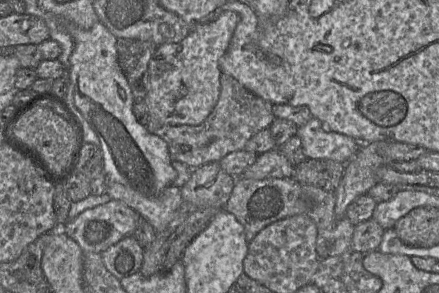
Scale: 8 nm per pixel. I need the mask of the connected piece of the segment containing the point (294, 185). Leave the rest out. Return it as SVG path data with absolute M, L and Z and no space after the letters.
M238 177L224 210L233 214L243 225L246 240L250 242L264 227L293 215L310 217L317 227L316 251L319 259L339 256L351 249L355 225L349 219L337 217L335 193L321 188L305 185L289 178L268 178L262 180Z

